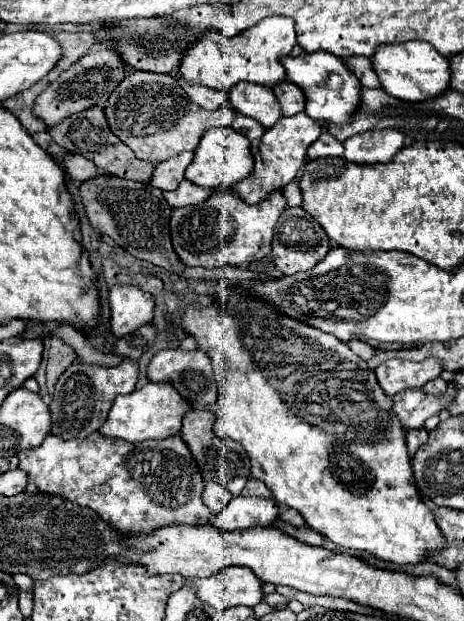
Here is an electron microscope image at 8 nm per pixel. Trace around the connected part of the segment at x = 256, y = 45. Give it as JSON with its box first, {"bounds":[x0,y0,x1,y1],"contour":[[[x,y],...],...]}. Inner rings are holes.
{"bounds":[178,17,296,91],"contour":[[[266,17],[254,27],[230,39],[220,35],[220,31],[206,31],[192,45],[188,45],[178,71],[190,83],[200,83],[218,91],[230,91],[230,87],[238,81],[250,81],[272,87],[284,81],[286,77],[284,67],[278,63],[278,59],[282,55],[288,55],[296,45],[294,25],[296,23],[288,17]]]}

